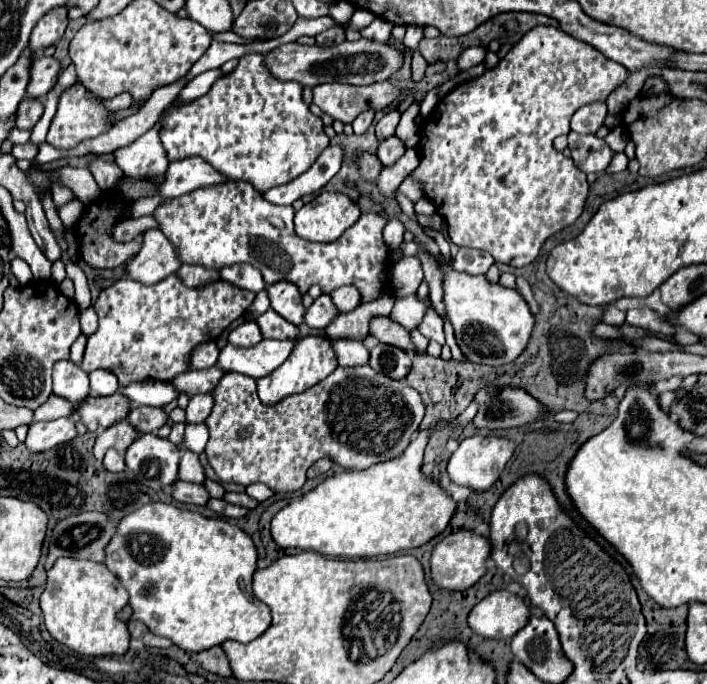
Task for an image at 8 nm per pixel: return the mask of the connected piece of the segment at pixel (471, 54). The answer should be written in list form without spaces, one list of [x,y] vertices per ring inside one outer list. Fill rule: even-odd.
[[[467,47],[457,59],[457,67],[459,67],[459,71],[465,71],[465,69],[481,63],[483,57],[485,57],[485,47]]]

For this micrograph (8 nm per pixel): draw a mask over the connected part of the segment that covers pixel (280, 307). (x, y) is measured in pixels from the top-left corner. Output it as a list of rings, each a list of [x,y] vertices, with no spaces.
[[[277,281],[275,285],[267,285],[267,293],[271,299],[271,307],[285,317],[287,321],[301,325],[305,309],[301,305],[301,293],[289,281]]]

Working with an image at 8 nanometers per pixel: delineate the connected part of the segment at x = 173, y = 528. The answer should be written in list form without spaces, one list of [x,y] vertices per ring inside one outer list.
[[[159,501],[143,505],[141,509],[125,515],[117,525],[115,537],[111,537],[105,549],[107,569],[117,575],[123,587],[129,591],[129,605],[133,609],[131,619],[143,621],[151,633],[167,637],[177,647],[191,653],[221,645],[227,639],[249,643],[271,625],[269,607],[257,601],[251,591],[255,561],[257,549],[251,537],[237,525]]]

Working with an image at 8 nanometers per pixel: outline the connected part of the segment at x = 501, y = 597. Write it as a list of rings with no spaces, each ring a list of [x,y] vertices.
[[[493,591],[481,599],[467,617],[467,625],[475,635],[485,639],[511,639],[529,619],[525,601],[507,591]]]

